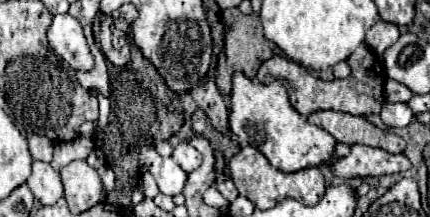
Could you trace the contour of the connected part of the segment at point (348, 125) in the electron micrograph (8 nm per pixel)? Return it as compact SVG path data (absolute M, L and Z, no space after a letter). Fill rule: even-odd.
M319 110L307 118L311 124L327 130L337 142L343 144L367 144L373 148L399 154L405 150L405 140L393 132L379 130L365 116L353 116L335 110Z

